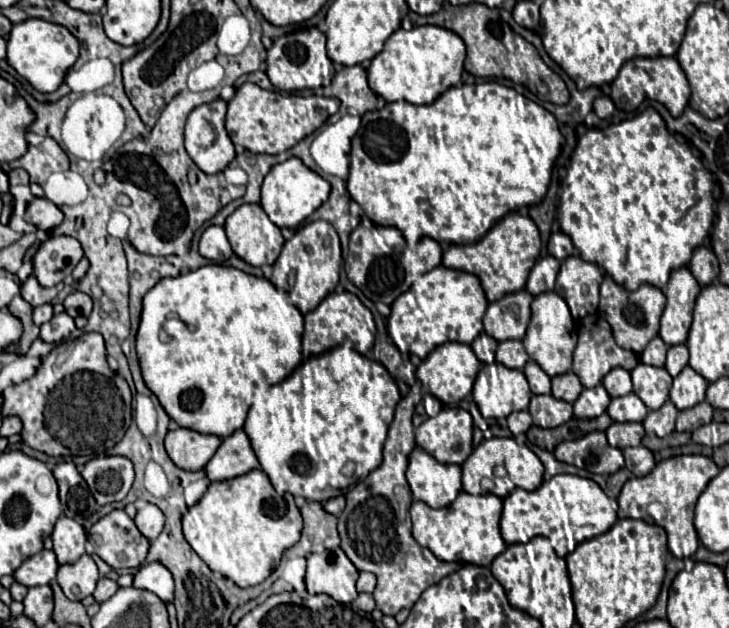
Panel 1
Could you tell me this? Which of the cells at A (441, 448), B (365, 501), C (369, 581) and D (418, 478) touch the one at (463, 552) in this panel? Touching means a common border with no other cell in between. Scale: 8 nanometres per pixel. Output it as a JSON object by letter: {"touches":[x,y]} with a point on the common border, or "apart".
{"A":"apart","B":{"touches":[425,546]},"C":"apart","D":{"touches":[438,507]}}

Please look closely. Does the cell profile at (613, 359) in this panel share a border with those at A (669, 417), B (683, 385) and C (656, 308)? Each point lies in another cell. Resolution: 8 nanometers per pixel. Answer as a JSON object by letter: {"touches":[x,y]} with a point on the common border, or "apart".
{"A":"apart","B":"apart","C":{"touches":[613,334]}}

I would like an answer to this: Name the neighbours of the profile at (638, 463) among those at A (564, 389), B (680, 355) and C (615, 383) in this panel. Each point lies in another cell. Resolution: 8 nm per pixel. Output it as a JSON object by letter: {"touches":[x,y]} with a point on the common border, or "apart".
{"A":"apart","B":"apart","C":"apart"}

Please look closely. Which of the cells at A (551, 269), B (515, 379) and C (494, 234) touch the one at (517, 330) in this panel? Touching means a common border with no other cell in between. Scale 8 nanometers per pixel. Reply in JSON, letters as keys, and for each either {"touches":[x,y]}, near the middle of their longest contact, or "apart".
{"A":{"touches":[528,291]},"B":"apart","C":{"touches":[505,294]}}

